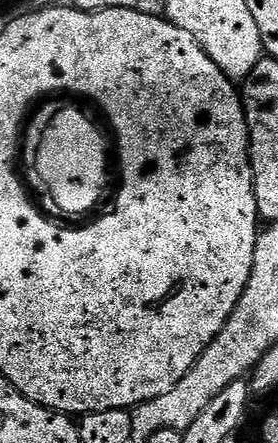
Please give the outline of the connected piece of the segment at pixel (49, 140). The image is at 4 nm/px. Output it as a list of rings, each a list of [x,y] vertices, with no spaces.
[[[59,110],[44,128],[43,146],[36,148],[35,163],[28,168],[27,174],[30,189],[52,202],[61,213],[87,214],[107,190],[107,142],[81,111]]]

